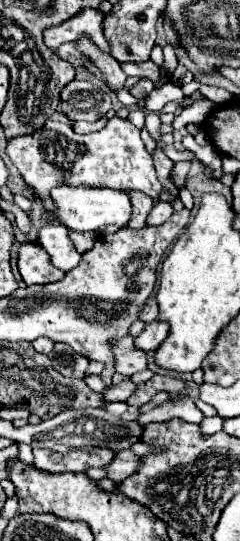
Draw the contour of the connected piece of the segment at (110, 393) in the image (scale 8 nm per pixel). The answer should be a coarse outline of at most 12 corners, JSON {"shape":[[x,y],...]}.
{"shape":[[128,378],[122,384],[108,386],[104,400],[124,402],[136,392],[136,384]]}

